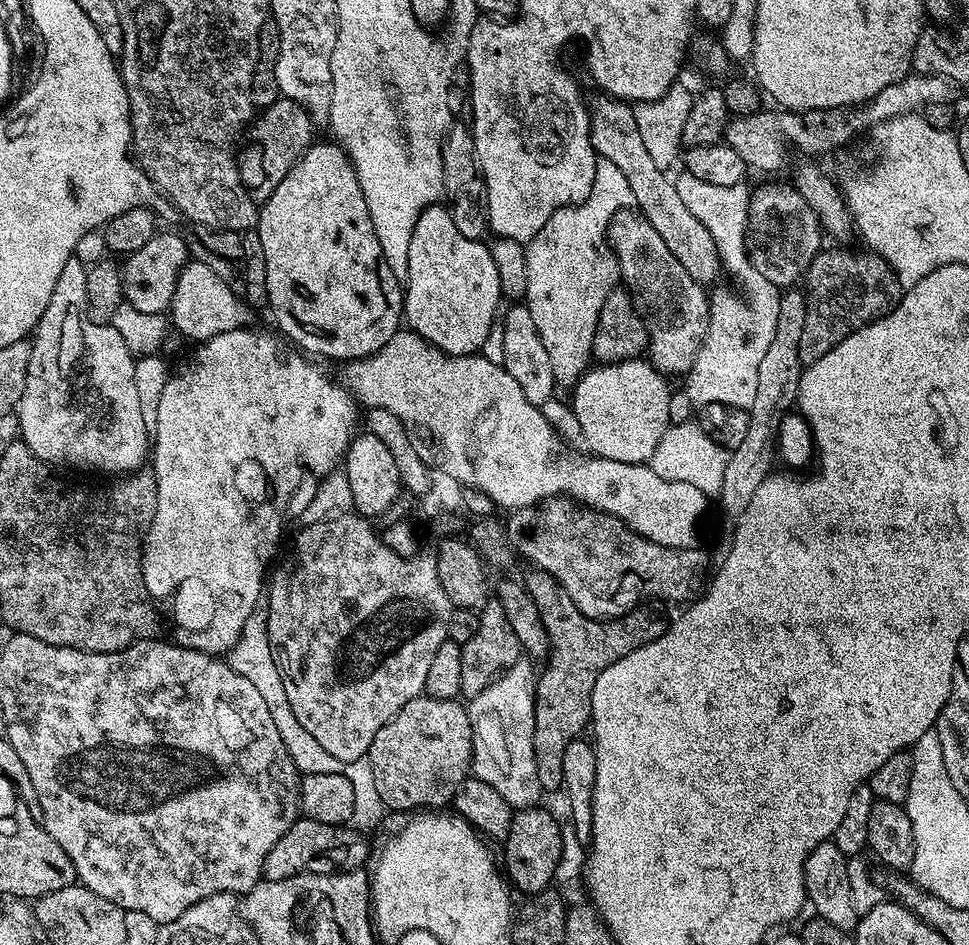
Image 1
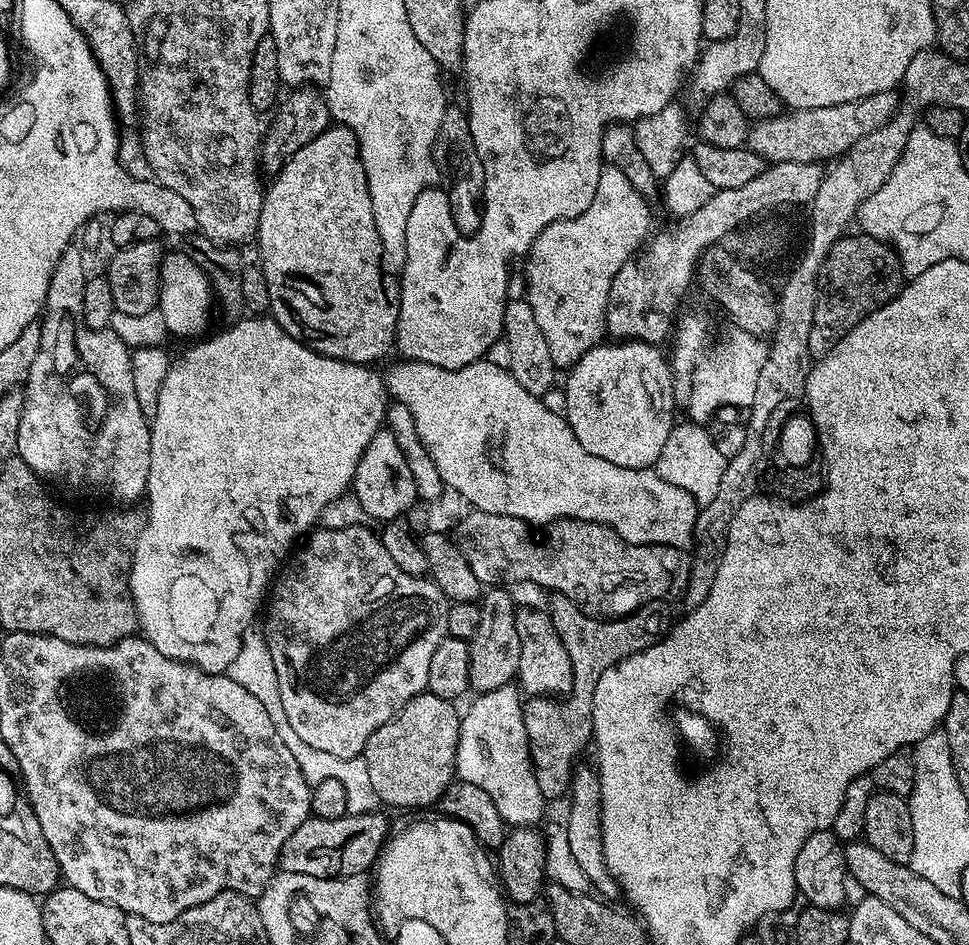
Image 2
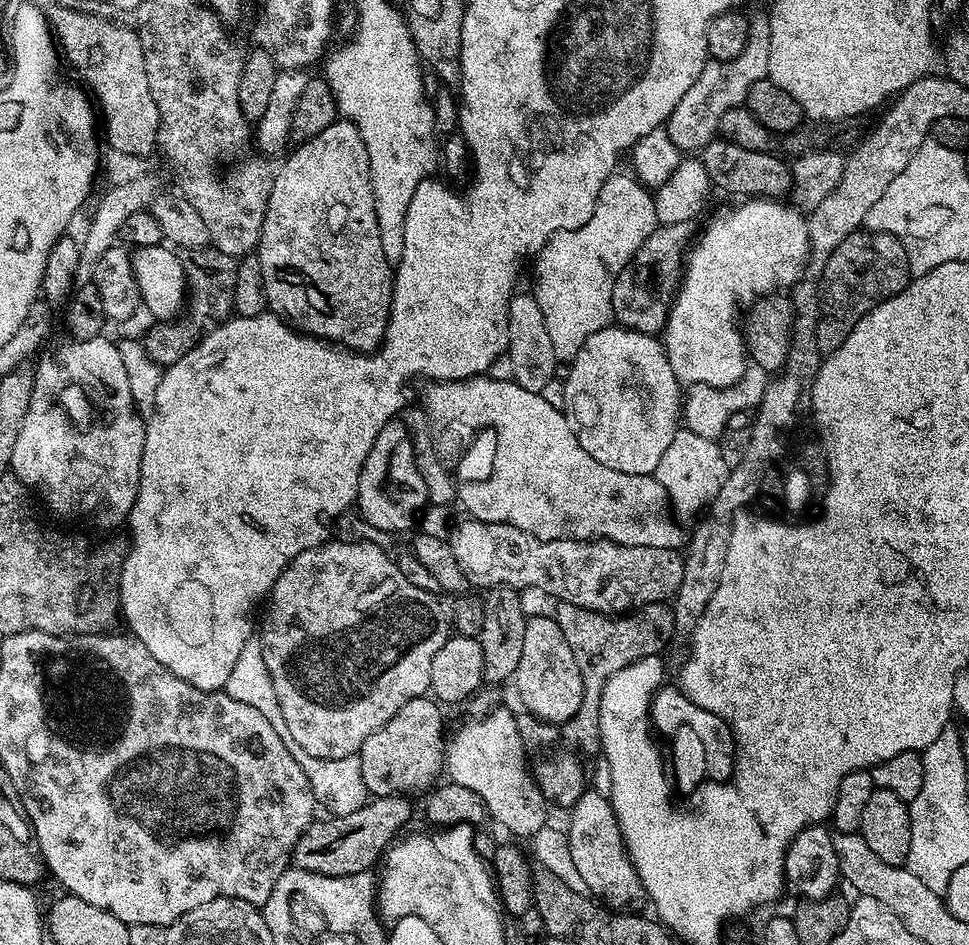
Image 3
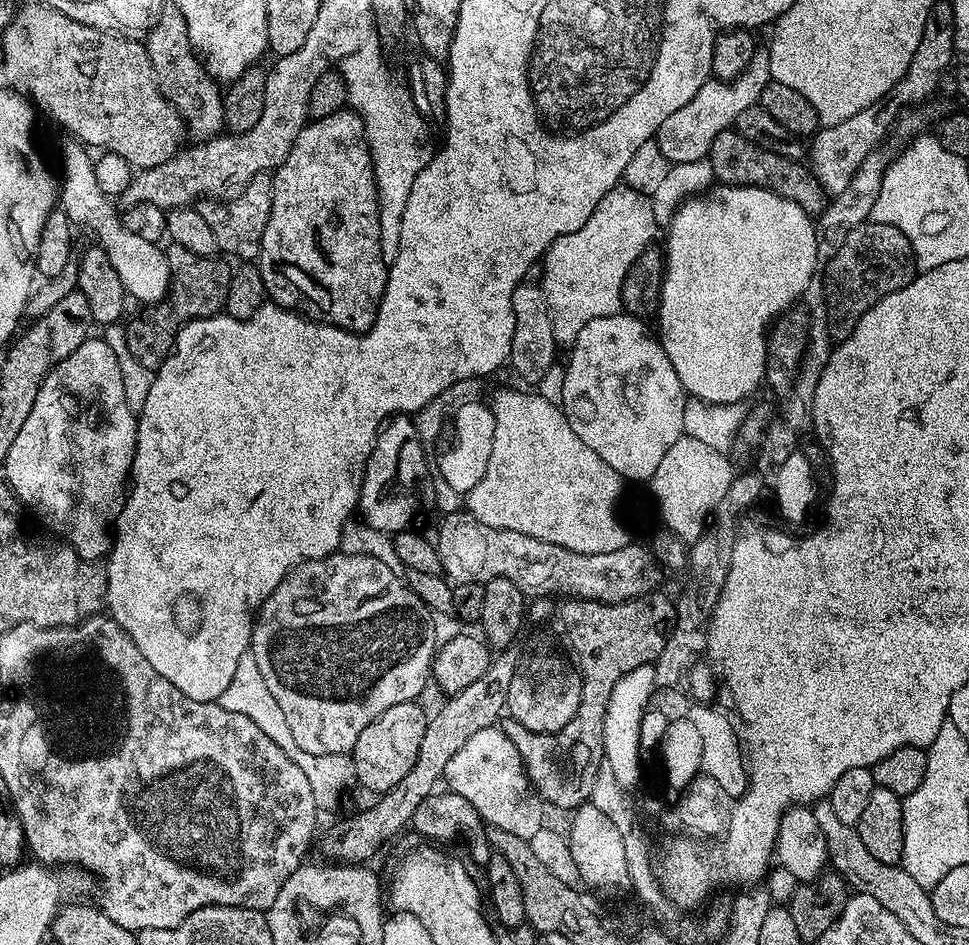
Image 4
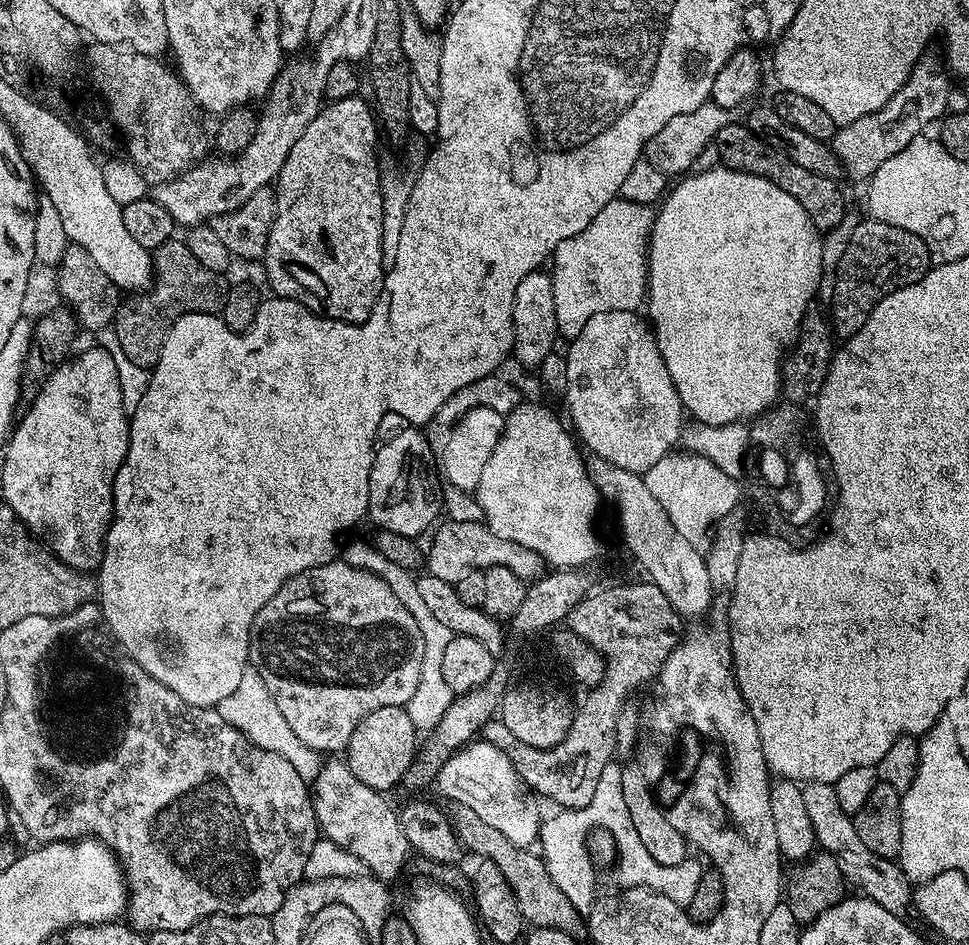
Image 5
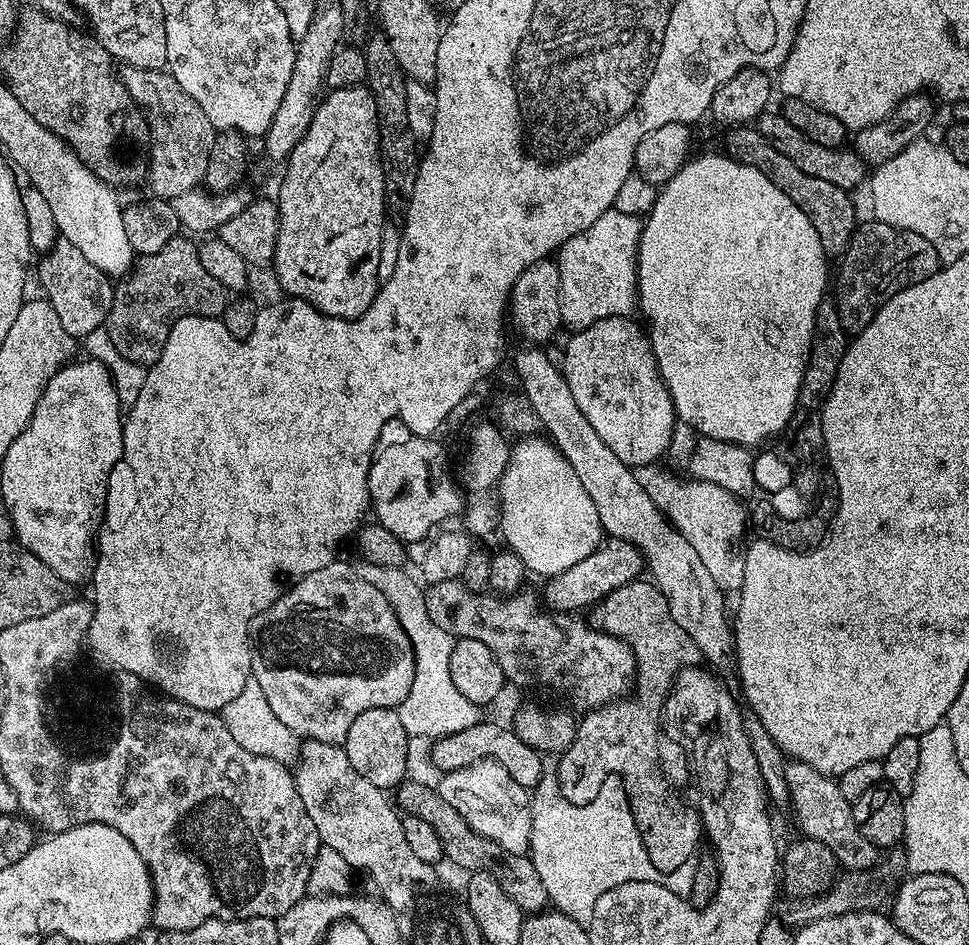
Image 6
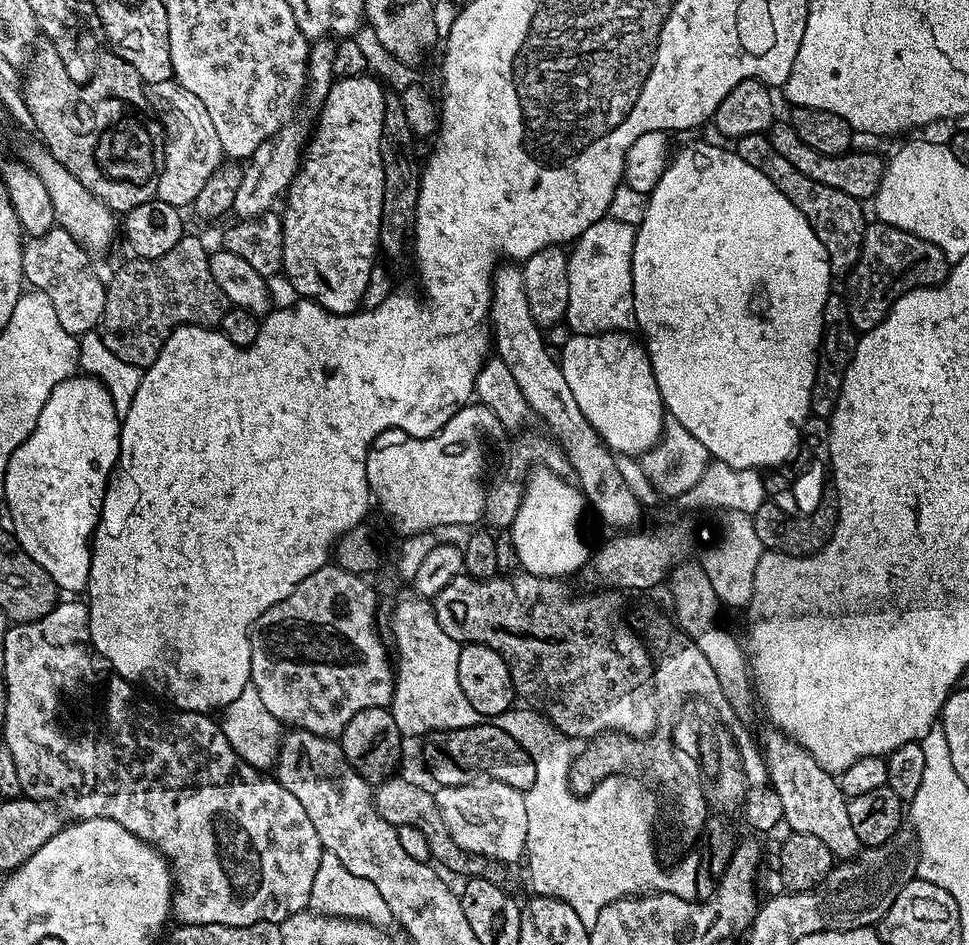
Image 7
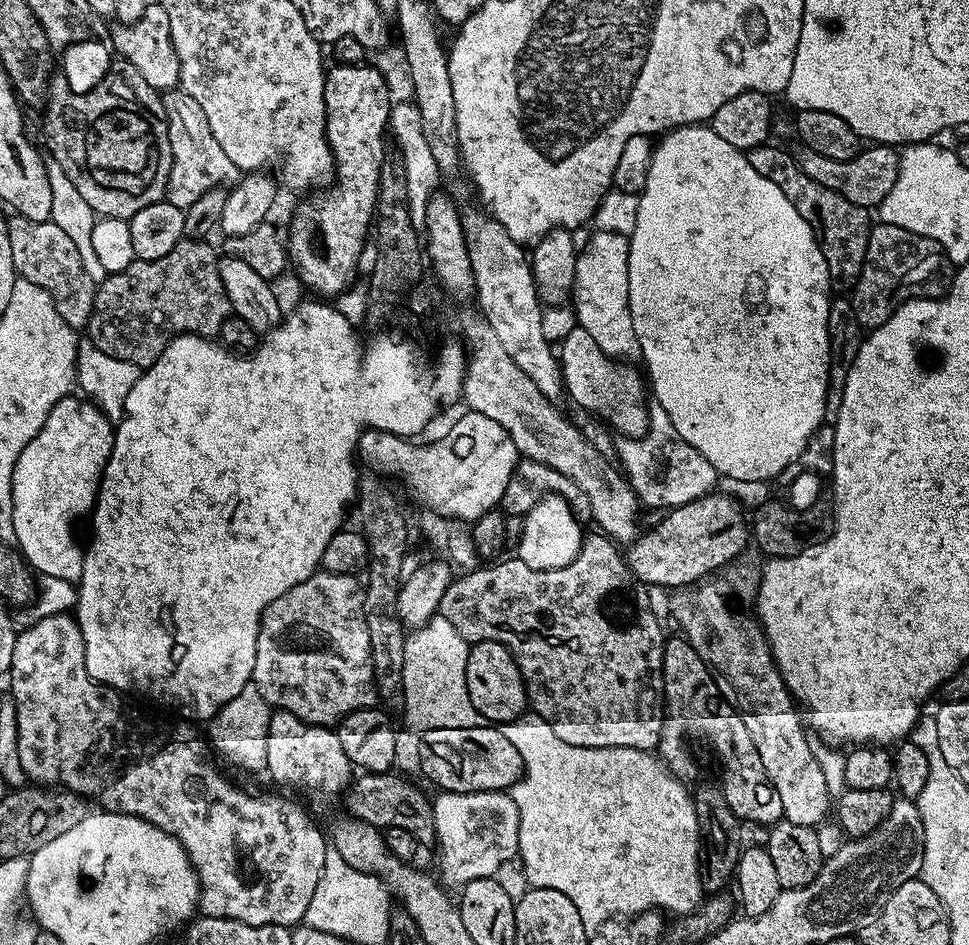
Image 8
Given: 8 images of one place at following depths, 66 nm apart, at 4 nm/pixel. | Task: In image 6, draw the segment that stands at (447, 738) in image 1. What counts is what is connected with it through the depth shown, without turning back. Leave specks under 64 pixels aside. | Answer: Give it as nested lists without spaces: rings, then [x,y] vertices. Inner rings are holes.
[[[397,709],[362,710],[362,714],[354,718],[342,747],[350,766],[354,766],[354,770],[358,770],[362,778],[374,782],[374,786],[392,790],[409,775],[408,736],[409,729],[402,726],[402,718]]]

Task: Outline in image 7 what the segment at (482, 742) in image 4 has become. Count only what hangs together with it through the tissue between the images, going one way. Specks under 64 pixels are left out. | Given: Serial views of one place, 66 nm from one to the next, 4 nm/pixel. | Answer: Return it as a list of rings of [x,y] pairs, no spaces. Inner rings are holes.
[[[484,778],[457,788],[437,787],[434,795],[450,838],[463,852],[485,861],[501,860],[504,864],[512,864],[525,855],[526,804],[521,789]]]

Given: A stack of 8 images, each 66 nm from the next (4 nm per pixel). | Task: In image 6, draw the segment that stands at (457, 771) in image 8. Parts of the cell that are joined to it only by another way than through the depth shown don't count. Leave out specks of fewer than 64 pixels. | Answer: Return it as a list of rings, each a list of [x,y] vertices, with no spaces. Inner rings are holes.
[[[474,722],[469,728],[458,730],[449,736],[441,736],[435,741],[437,744],[432,748],[432,764],[440,768],[441,773],[462,770],[479,760],[497,760],[523,788],[535,789],[542,775],[540,769],[541,753],[525,747],[520,737],[516,736],[511,727],[499,728],[496,724],[480,724]]]

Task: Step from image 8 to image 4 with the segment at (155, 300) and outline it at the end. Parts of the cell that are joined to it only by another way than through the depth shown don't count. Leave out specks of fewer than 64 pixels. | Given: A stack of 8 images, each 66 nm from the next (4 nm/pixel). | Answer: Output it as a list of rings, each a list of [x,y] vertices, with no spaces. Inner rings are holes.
[[[169,243],[166,255],[172,279],[168,283],[170,299],[161,300],[159,304],[144,310],[141,316],[127,321],[124,329],[126,346],[130,348],[130,354],[134,354],[134,358],[138,358],[142,366],[153,370],[159,368],[160,363],[172,351],[174,340],[170,334],[175,333],[181,324],[186,324],[189,320],[204,320],[208,316],[224,312],[224,303],[228,297],[230,278],[233,274],[233,269],[227,268],[220,258],[190,254],[190,250],[186,250],[181,244]]]

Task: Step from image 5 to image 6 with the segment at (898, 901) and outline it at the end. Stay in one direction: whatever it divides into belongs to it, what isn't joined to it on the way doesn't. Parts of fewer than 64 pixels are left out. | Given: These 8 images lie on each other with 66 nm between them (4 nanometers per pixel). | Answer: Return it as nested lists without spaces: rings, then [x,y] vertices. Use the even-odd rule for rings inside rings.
[[[792,762],[787,765],[786,782],[789,783],[790,809],[796,815],[800,828],[809,840],[822,842],[834,854],[837,865],[844,870],[867,870],[877,863],[878,849],[866,842],[856,828],[852,804],[842,798],[839,783],[833,777],[814,770],[814,766]]]

